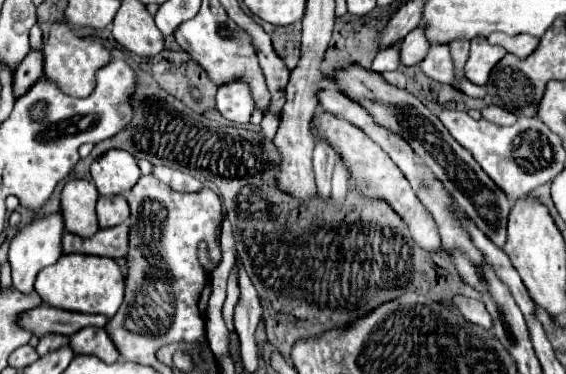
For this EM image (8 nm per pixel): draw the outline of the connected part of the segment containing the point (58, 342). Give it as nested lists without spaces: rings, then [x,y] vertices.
[[[47,333],[39,339],[39,345],[37,345],[37,353],[39,355],[47,355],[49,351],[55,351],[55,349],[61,349],[69,345],[69,337],[63,337],[63,335],[57,335],[57,333]]]

